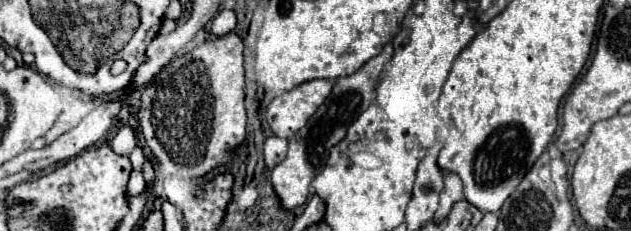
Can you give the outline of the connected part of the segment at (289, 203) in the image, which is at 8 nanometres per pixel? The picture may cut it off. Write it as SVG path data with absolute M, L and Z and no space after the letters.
M387 43L383 47L381 55L373 57L371 61L367 61L359 69L359 73L353 73L347 79L337 79L335 85L333 85L331 97L315 113L315 117L311 119L311 123L307 127L303 127L301 131L297 131L289 139L287 157L271 171L271 185L273 185L273 191L277 193L283 209L301 207L307 201L307 197L309 197L309 185L311 185L313 177L317 173L321 173L321 169L325 167L325 163L329 159L331 147L337 145L345 137L347 127L373 103L373 91L375 91L377 79L379 79L379 75L383 71L383 65L391 59L391 55L393 55L393 45Z

